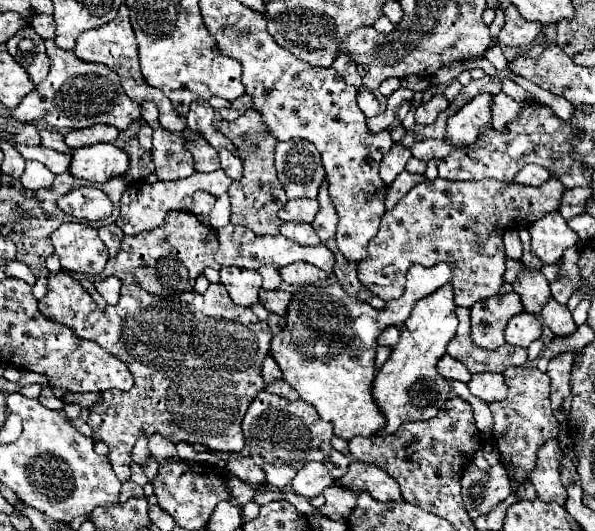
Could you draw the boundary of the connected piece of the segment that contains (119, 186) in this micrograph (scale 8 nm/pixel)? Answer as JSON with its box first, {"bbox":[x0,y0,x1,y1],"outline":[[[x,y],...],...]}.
{"bbox":[89,177,129,229],"outline":[[[121,177],[109,179],[107,183],[101,185],[101,191],[105,191],[107,197],[111,199],[111,203],[113,203],[113,215],[107,217],[107,219],[103,219],[103,221],[89,221],[91,227],[99,229],[99,227],[103,227],[103,225],[109,225],[109,223],[115,223],[115,221],[117,221],[117,217],[119,217],[119,197],[125,193],[127,185],[129,185],[127,179],[121,179]]]}

